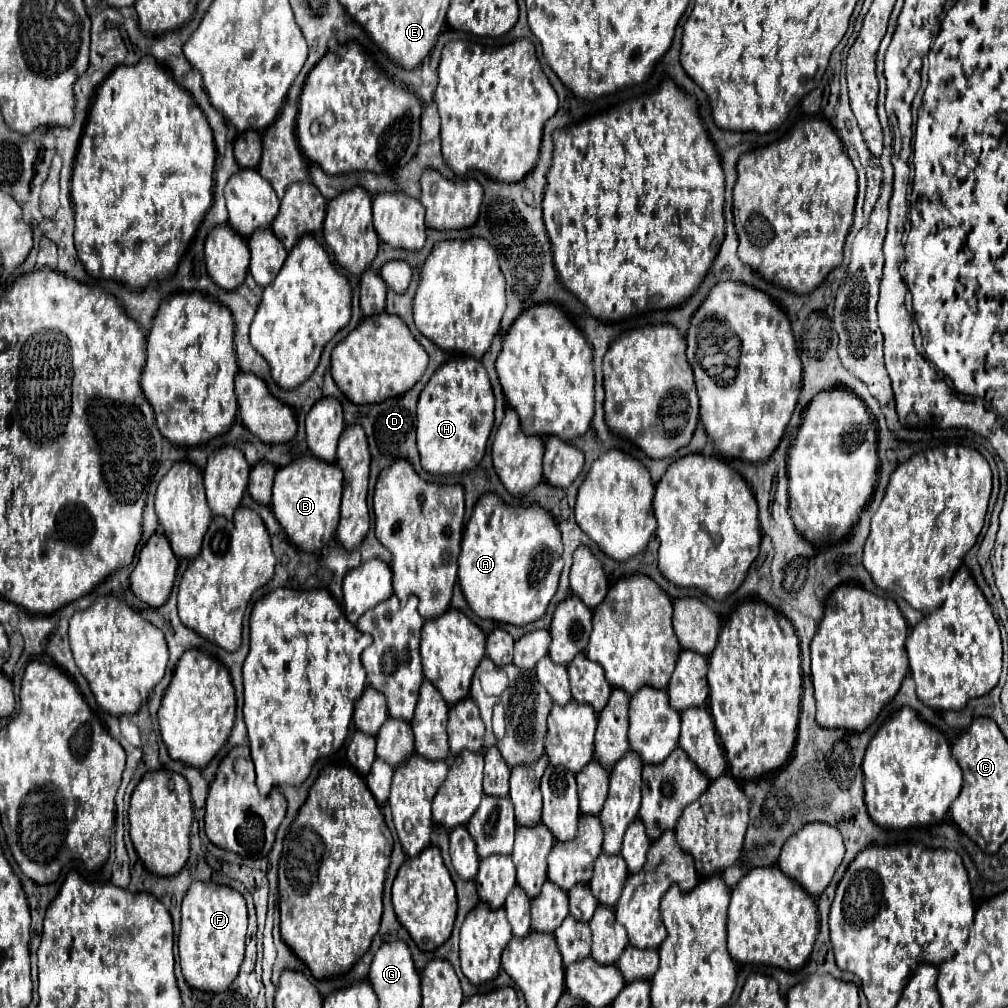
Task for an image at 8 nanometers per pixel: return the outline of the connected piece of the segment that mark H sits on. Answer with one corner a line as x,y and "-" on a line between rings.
455,357
447,363
443,363
435,373
433,379
425,385
421,391
419,403
417,403
417,449
421,457
421,465
429,473
463,473
473,471
487,449
487,439
495,423
495,399
493,389
489,383
489,375
481,361
475,357

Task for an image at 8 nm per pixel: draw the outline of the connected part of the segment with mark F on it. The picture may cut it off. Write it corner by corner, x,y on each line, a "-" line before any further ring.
193,881
181,905
181,931
177,941
179,963
187,983
211,993
229,989
243,963
245,935
247,905
243,895
227,885

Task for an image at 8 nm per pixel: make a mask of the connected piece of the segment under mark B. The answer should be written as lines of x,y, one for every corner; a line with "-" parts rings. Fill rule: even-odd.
303,455
277,471
271,509
295,547
307,553
321,553
339,525
341,495
341,469
335,463
321,463
321,459
313,455

